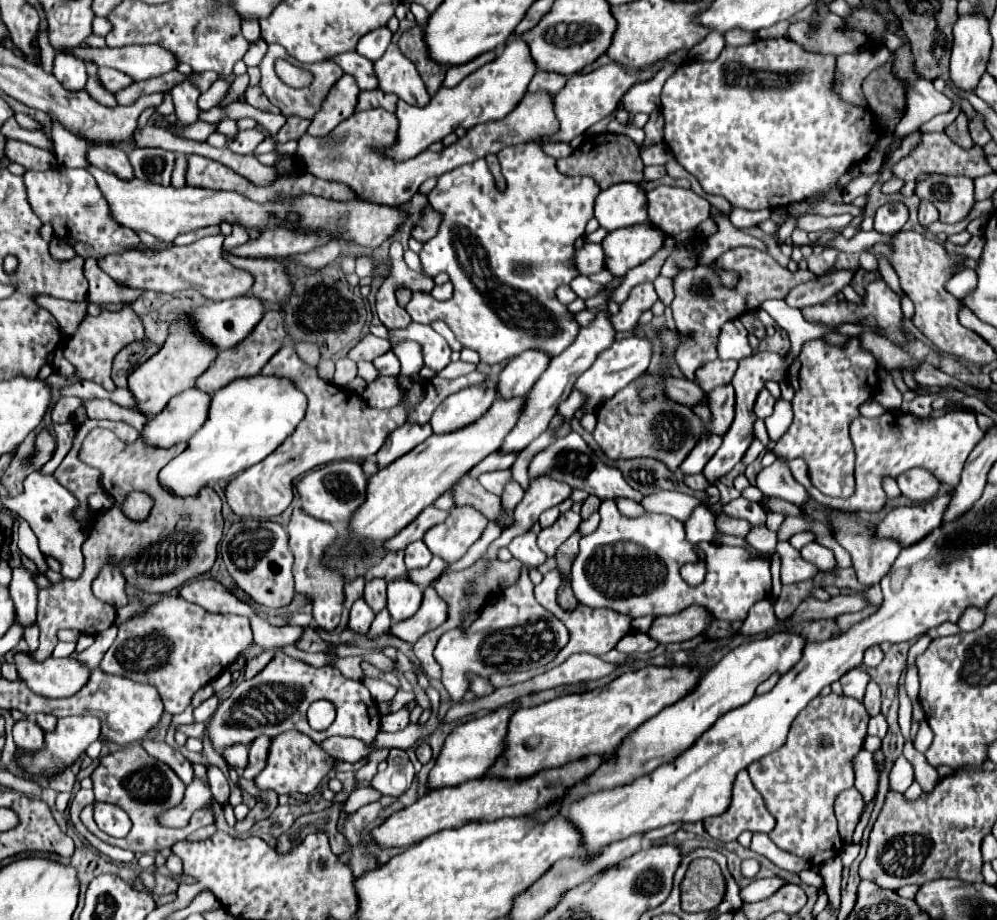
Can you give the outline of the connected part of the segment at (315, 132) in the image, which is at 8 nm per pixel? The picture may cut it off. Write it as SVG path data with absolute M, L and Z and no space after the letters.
M343 75L327 93L321 111L313 117L306 133L313 137L325 137L329 135L341 121L351 117L355 113L359 87L355 79L349 79L349 75Z

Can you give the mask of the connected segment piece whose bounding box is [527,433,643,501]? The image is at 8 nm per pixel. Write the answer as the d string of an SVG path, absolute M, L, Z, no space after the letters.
M569 433L561 439L555 439L547 449L535 453L527 471L529 479L547 475L551 479L571 485L573 489L583 489L589 495L597 495L599 499L613 499L613 497L629 497L635 501L643 499L643 495L637 495L637 491L633 491L625 483L625 479L621 479L621 471L615 471L615 467L607 467L605 463L601 463L601 459L595 453L591 453L589 445L577 433Z

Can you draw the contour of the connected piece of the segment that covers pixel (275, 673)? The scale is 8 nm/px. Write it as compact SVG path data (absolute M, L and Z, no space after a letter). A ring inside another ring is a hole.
M275 651L275 659L257 677L239 683L231 697L219 705L209 725L209 737L215 751L237 743L251 745L253 739L257 739L259 735L277 737L291 729L309 735L315 743L321 743L323 739L333 735L357 737L369 743L377 737L381 729L379 721L381 715L377 711L377 703L371 699L367 687L361 681L343 677L339 669L331 665L315 669L303 661L283 655L281 651ZM317 699L331 701L337 711L337 719L333 721L333 725L321 733L311 729L307 723L307 709Z

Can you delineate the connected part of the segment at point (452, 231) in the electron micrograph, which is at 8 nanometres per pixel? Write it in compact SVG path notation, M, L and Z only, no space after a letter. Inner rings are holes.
M523 143L505 147L499 153L499 163L503 177L507 179L507 189L499 191L495 179L487 169L485 159L453 169L453 173L441 175L435 189L427 195L429 205L443 215L439 231L419 251L421 269L427 277L447 273L455 293L449 301L433 301L433 297L413 297L405 307L413 321L431 323L433 319L445 319L463 347L479 353L481 361L487 365L501 363L505 359L517 357L525 349L541 349L549 355L559 355L577 337L579 325L563 303L557 301L555 289L559 285L571 283L579 271L573 265L573 245L585 233L585 225L593 219L595 197L599 195L597 183L589 177L567 177L557 171L555 159L545 155L541 145ZM525 263L531 269L517 273L515 265Z

